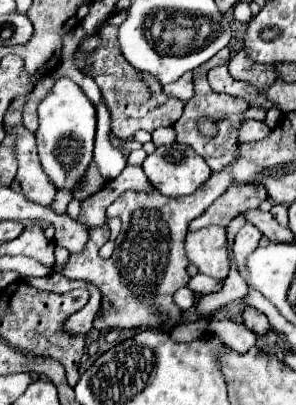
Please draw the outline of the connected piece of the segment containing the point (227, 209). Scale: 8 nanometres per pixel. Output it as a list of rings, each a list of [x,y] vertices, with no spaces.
[[[234,184],[202,216],[192,220],[188,230],[196,232],[196,230],[212,226],[212,224],[226,226],[236,214],[258,208],[266,198],[268,196],[266,196],[264,188],[260,188],[256,184]]]

